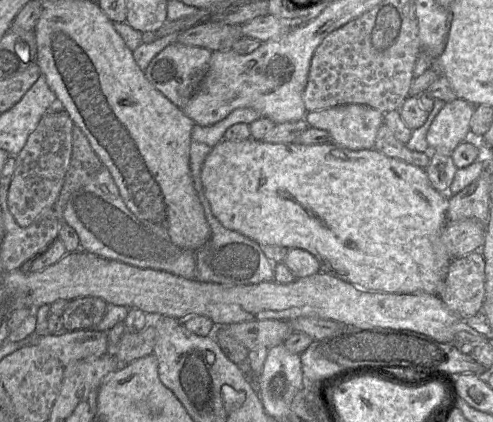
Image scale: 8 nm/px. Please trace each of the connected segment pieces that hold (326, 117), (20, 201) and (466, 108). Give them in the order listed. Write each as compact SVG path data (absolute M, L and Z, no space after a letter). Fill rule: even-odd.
M360 104L306 112L305 120L310 128L327 131L332 143L353 151L373 149L384 113Z
M49 110L16 156L15 171L8 191L8 208L19 226L30 226L44 210L52 208L56 202L70 166L73 126L74 123L65 110Z
M456 98L447 102L433 120L426 136L431 151L451 155L463 141L471 138L470 121L474 106Z

